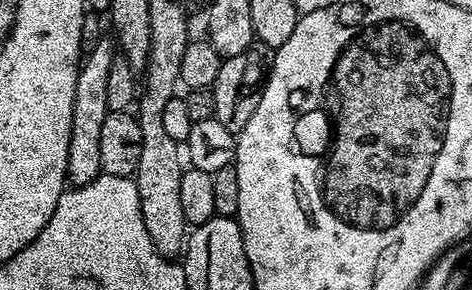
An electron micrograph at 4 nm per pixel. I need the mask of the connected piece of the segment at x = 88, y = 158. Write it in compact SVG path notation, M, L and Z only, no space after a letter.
M102 39L92 51L83 58L74 103L74 123L72 124L72 156L68 159L68 181L73 186L83 187L100 176L100 156L102 155L102 123L108 118L106 86L110 76L110 63L118 55L111 40Z

